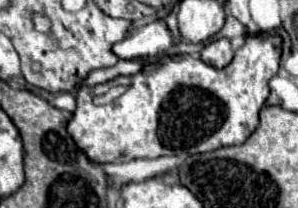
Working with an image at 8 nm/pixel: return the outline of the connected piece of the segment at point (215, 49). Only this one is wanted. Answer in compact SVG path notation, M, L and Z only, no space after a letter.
M216 39L216 41L210 41L204 49L202 49L202 61L206 61L208 65L212 67L226 67L234 57L234 49L230 45L228 39Z

